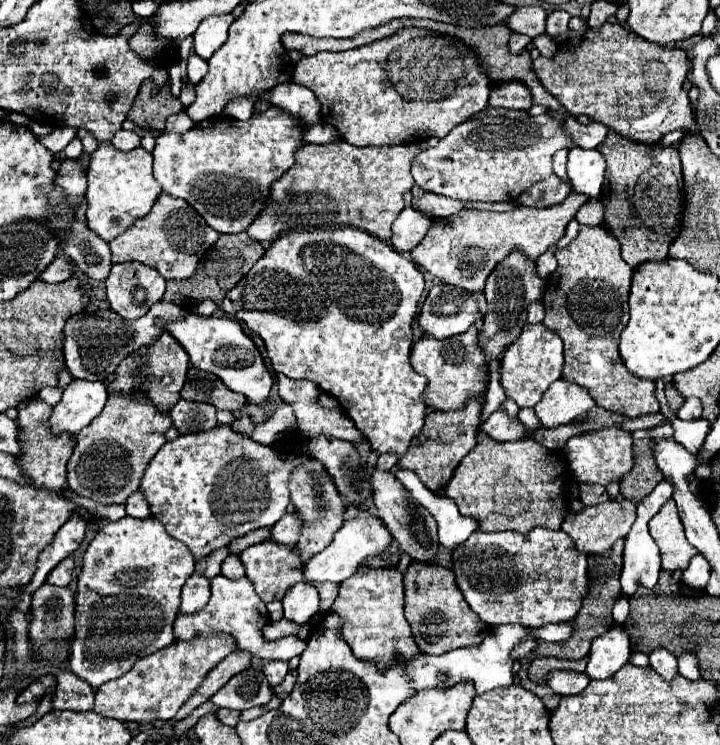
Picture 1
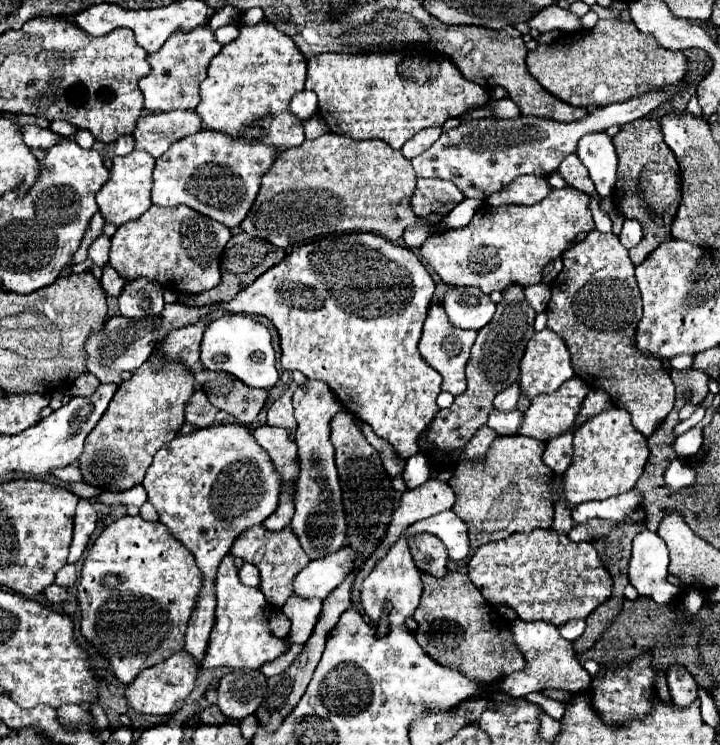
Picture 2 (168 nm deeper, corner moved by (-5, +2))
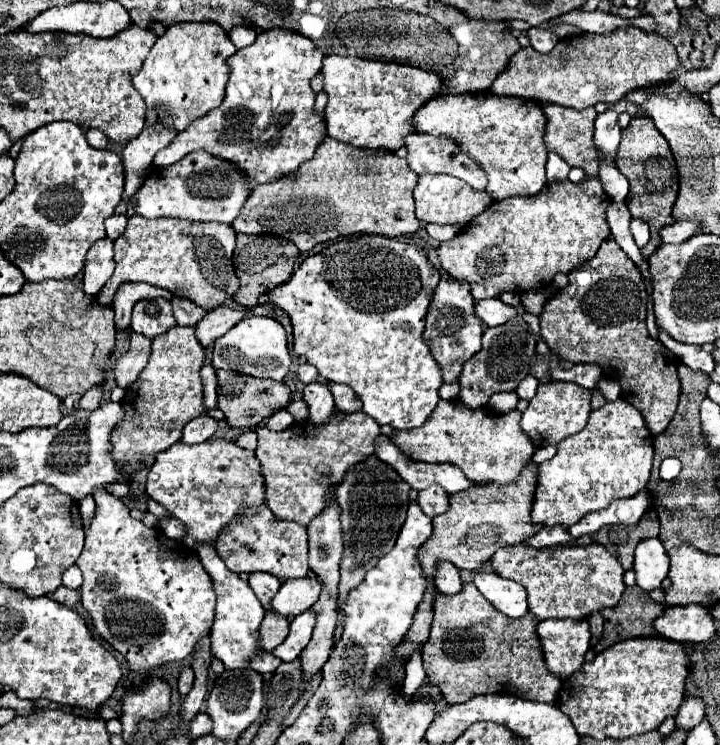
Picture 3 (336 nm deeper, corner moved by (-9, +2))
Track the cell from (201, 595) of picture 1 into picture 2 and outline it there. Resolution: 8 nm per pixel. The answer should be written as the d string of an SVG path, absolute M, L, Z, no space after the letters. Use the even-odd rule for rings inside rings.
M213 424L193 434L175 436L155 454L145 474L143 488L147 490L147 500L159 512L159 520L193 552L197 566L203 570L203 590L189 620L183 648L199 668L215 624L213 572L217 572L217 564L227 556L241 532L261 524L275 512L281 492L279 478L269 454L253 440L249 428L241 424Z

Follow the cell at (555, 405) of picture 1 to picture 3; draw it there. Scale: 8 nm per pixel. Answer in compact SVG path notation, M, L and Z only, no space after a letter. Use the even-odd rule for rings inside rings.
M547 382L539 384L537 394L529 402L529 408L521 416L521 428L531 438L535 448L543 448L549 444L559 444L563 438L577 434L585 428L589 418L589 402L591 402L593 390L581 388L573 382Z

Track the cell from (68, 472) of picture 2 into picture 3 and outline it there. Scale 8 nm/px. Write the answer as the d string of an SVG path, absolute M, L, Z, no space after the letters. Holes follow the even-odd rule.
M97 488L93 498L97 512L85 528L85 548L77 560L83 572L83 584L79 588L81 604L93 620L93 628L111 648L125 656L133 672L147 674L161 664L185 660L199 638L209 634L215 616L216 594L209 574L201 566L201 560L197 560L197 552L179 540L165 538L159 528L131 518L125 504L106 490Z

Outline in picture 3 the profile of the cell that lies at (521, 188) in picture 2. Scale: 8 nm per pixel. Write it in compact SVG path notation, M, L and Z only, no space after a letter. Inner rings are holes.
M449 94L429 100L413 116L415 130L421 134L449 136L463 146L463 152L481 164L489 176L487 194L497 202L511 196L535 196L545 186L547 148L543 142L545 116L535 100L515 96Z

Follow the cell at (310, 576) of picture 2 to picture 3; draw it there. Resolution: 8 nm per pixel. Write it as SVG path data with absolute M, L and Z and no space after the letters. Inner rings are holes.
M319 576L287 580L281 584L279 592L275 594L275 598L271 602L271 610L279 612L283 616L297 616L303 610L311 608L317 602L319 594L321 594Z

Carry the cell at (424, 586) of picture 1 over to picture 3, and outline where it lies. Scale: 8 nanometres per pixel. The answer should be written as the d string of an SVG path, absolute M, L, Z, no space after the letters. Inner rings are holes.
M473 582L465 584L457 596L443 596L441 592L435 592L431 636L421 648L427 678L441 690L447 704L467 702L477 694L513 694L535 702L553 702L563 682L557 676L551 676L551 672L545 666L541 644L535 636L537 622L539 620L531 614L517 620L507 618L505 614L493 608L493 604L477 590Z

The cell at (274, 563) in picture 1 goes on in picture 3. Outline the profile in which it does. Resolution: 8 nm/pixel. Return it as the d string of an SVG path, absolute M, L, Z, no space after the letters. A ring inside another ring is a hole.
M265 506L261 510L243 510L217 538L215 550L231 572L269 572L281 582L289 578L303 578L309 572L307 564L307 528L297 522L277 520Z

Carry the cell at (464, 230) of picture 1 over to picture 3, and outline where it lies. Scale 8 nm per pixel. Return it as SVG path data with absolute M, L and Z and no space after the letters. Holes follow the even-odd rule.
M587 178L579 184L573 184L569 180L547 184L537 196L527 198L505 198L499 202L493 202L481 216L475 216L453 240L441 242L437 248L439 260L443 270L461 282L467 282L471 286L473 298L497 298L503 292L515 292L523 294L527 288L545 288L553 282L553 276L557 272L569 272L577 266L581 266L585 260L593 258L599 250L601 242L609 238L609 226L605 220L605 208L609 206L609 198L601 188L601 182L597 178Z

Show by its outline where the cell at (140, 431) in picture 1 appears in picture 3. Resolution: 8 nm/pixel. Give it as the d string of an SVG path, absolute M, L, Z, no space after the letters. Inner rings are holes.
M173 326L165 336L157 336L151 346L151 356L139 378L127 388L125 398L121 400L121 406L125 408L125 420L113 430L113 456L125 464L125 476L135 476L139 470L145 468L145 464L137 464L141 456L157 456L161 450L167 450L171 444L181 440L181 430L187 422L191 422L195 416L205 414L203 408L203 384L199 370L203 368L205 360L205 348L195 338L195 328L183 328Z

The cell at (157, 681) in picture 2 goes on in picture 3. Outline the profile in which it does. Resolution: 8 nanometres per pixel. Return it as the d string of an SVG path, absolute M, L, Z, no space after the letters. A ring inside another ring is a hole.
M187 666L187 668L181 668L181 674L179 674L179 680L177 680L177 686L179 686L179 692L181 694L187 694L191 690L191 684L193 684L193 670Z

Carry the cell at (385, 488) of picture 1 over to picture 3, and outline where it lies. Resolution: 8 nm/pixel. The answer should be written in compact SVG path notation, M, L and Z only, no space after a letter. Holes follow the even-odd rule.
M441 560L441 564L437 564L435 588L439 588L445 594L457 594L461 590L459 570L453 564L449 564L447 560Z

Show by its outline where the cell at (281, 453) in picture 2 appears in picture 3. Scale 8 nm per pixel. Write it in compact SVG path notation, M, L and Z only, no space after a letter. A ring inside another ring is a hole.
M353 412L341 422L333 416L333 420L329 420L329 424L325 424L321 428L311 426L305 420L305 422L295 422L293 426L289 426L283 432L273 432L267 426L257 426L255 432L259 438L259 446L257 446L255 454L261 462L263 476L267 482L267 506L273 510L273 514L279 520L293 520L297 524L307 526L311 522L311 518L317 516L325 508L327 486L331 482L341 482L347 468L361 462L365 456L373 454L373 440L381 434L381 426L365 412Z

